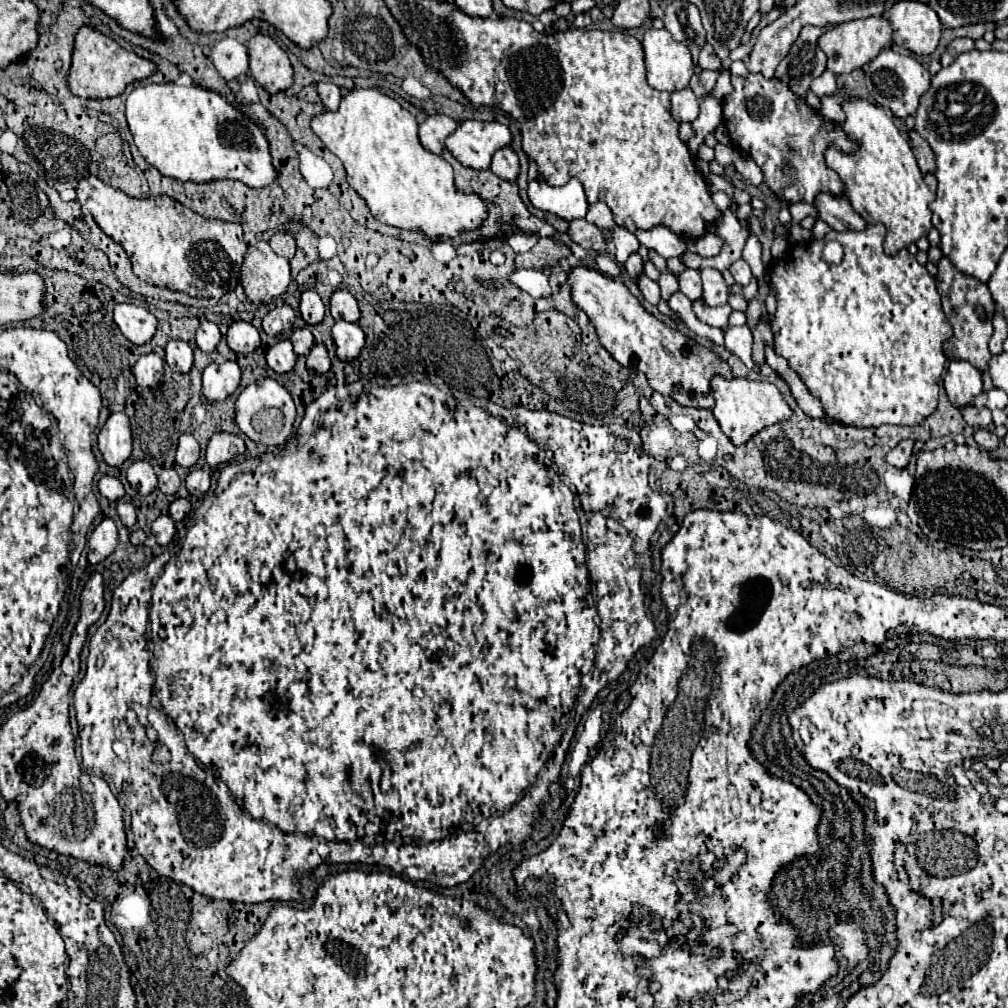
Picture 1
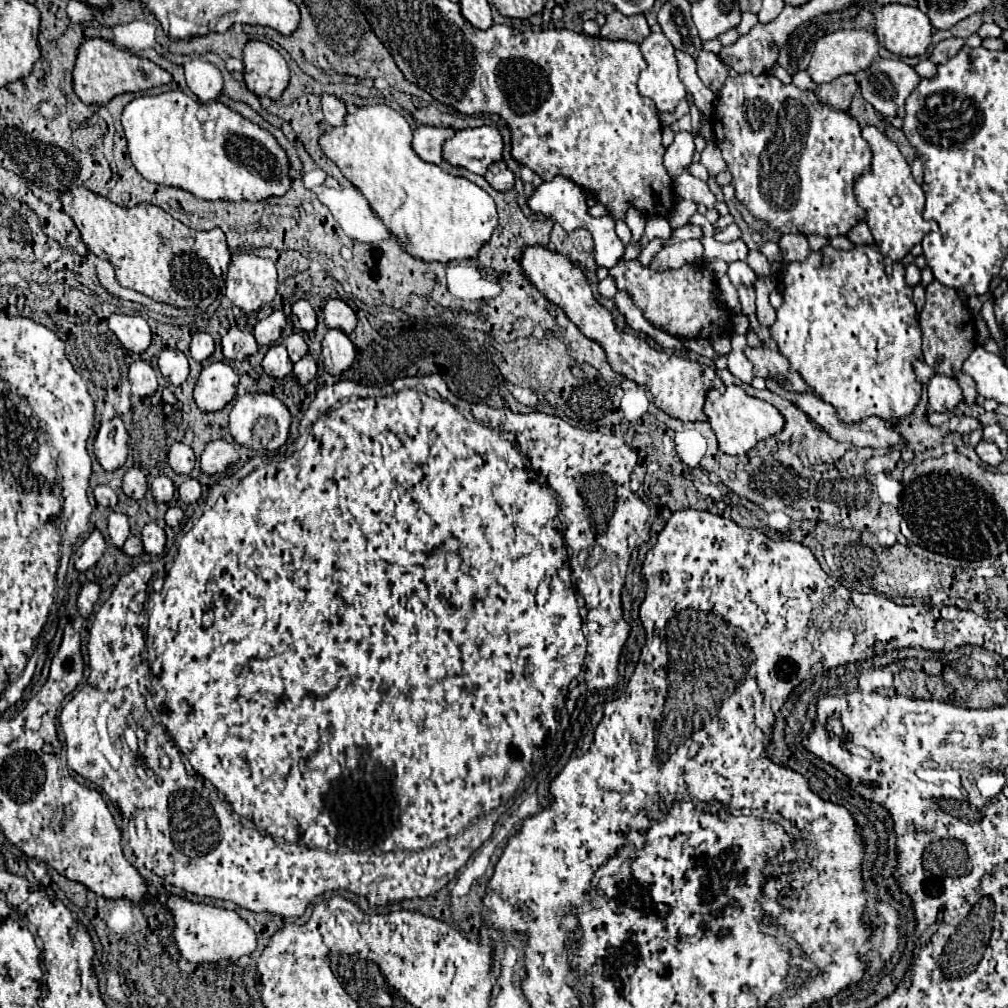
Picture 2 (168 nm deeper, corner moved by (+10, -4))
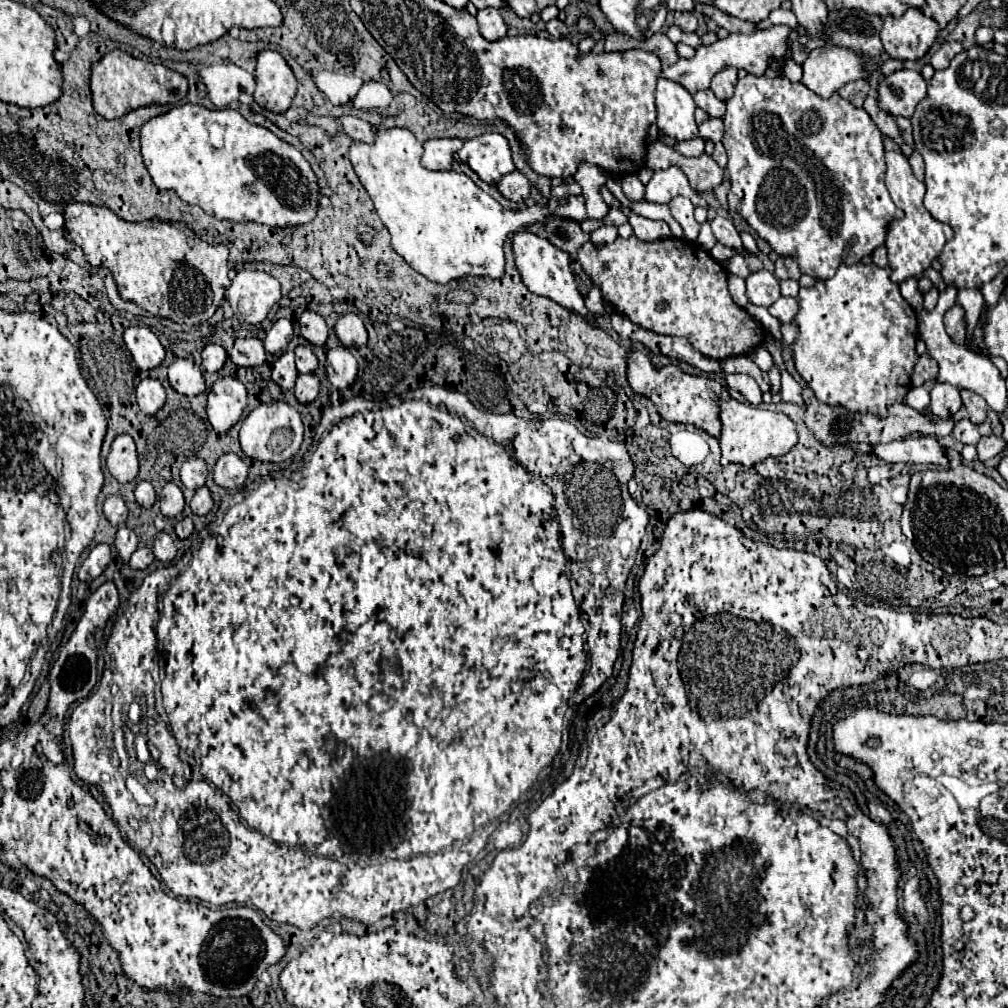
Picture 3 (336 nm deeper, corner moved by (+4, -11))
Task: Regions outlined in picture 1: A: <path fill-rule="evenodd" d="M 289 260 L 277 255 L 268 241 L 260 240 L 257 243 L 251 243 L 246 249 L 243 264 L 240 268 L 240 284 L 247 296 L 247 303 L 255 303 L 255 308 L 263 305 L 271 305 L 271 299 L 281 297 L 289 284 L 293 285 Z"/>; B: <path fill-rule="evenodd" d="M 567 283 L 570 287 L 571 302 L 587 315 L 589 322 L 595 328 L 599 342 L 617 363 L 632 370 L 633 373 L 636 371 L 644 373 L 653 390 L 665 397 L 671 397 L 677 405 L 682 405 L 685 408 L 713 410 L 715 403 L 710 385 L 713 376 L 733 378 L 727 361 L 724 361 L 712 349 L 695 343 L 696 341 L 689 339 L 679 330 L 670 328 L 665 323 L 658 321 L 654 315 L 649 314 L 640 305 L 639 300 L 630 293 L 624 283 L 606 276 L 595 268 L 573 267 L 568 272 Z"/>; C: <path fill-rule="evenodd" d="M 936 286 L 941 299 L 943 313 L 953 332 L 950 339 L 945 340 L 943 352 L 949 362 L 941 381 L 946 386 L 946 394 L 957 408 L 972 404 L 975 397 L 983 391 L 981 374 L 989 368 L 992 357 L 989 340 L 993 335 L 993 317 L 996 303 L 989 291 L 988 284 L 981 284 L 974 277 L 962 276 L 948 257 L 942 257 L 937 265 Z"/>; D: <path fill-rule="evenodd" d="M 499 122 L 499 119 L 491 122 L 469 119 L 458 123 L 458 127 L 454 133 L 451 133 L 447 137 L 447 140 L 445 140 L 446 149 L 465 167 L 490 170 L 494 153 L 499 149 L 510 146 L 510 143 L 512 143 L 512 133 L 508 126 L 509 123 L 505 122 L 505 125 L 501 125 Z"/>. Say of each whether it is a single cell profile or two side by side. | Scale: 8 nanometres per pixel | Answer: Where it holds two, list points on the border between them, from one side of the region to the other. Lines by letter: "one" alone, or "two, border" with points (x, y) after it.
A: one
B: one
C: two, border (948, 361), (950, 359), (966, 360), (982, 371)
D: one

